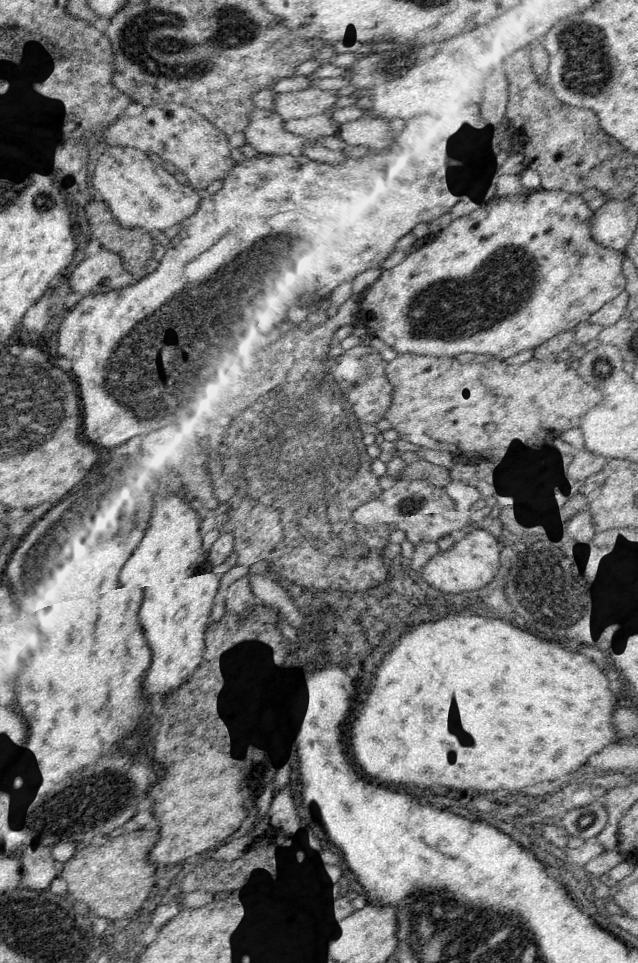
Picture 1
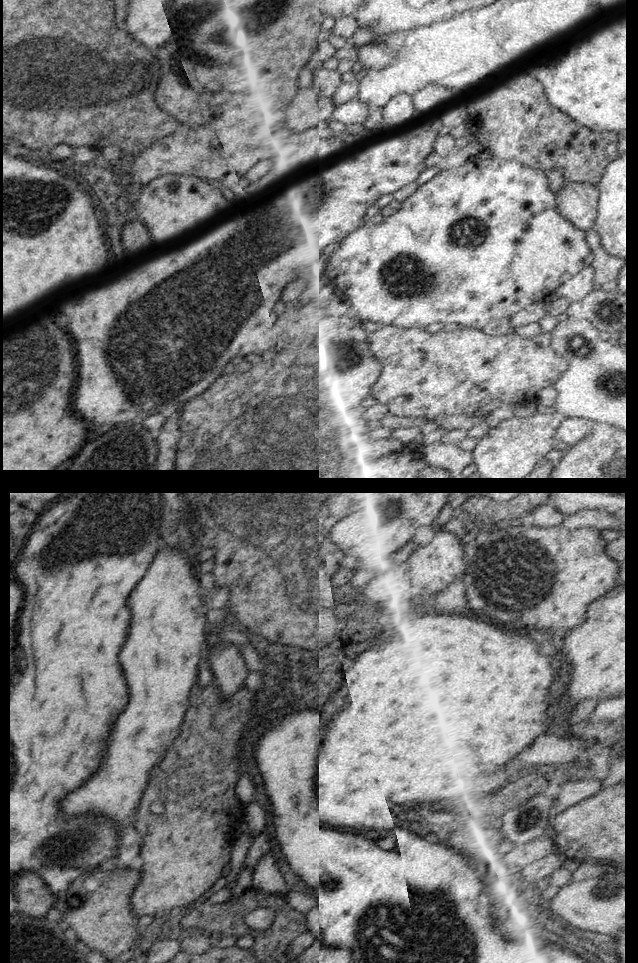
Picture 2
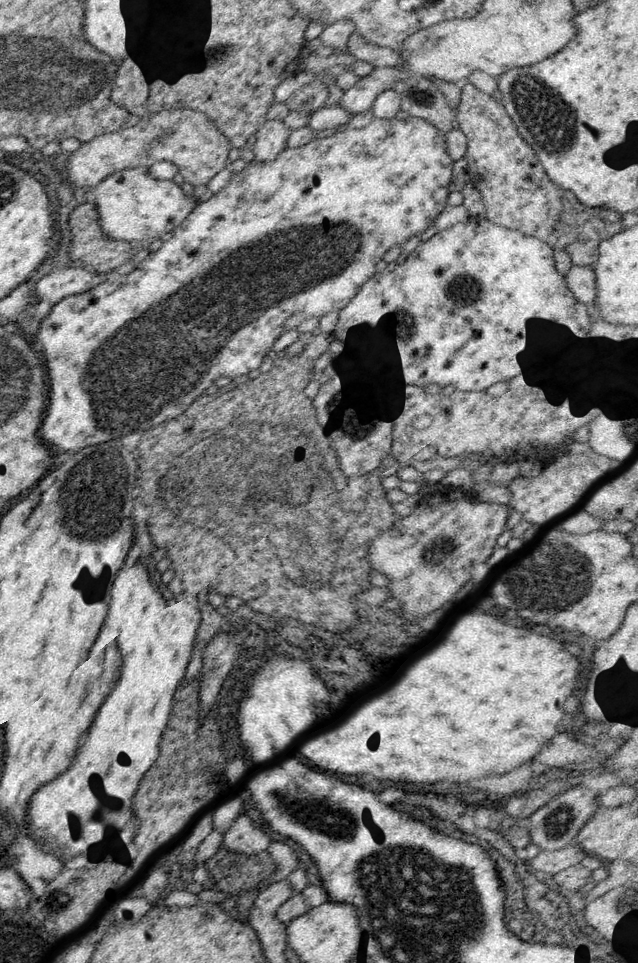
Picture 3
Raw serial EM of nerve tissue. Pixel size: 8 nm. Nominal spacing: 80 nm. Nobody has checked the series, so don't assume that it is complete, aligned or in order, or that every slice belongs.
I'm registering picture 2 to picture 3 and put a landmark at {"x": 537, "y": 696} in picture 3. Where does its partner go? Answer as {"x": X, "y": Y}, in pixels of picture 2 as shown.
{"x": 498, "y": 698}

